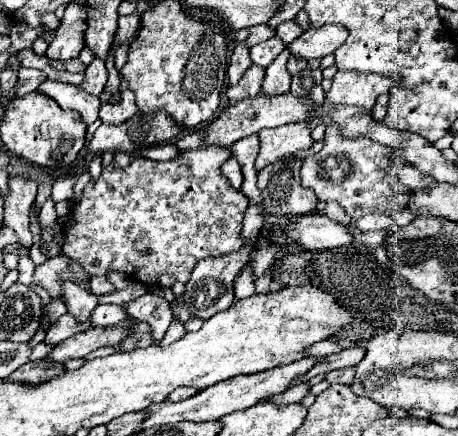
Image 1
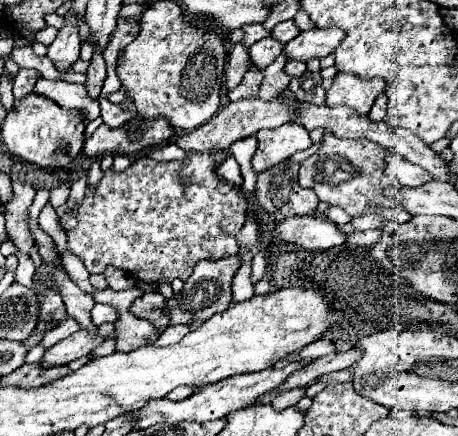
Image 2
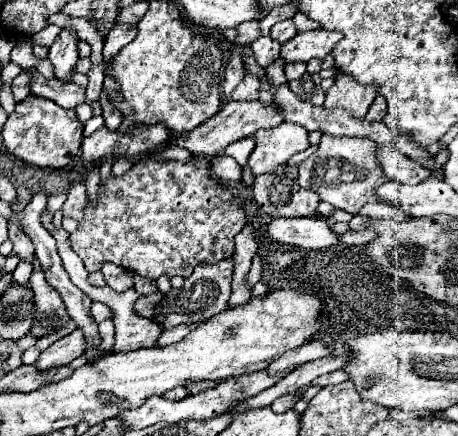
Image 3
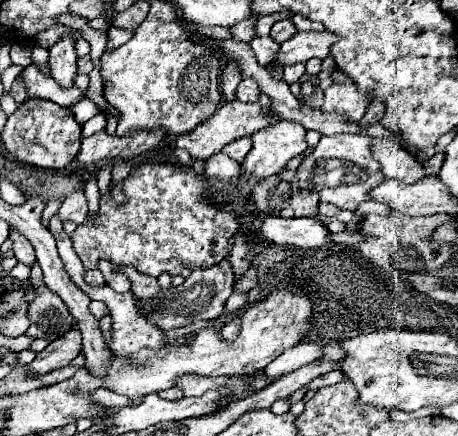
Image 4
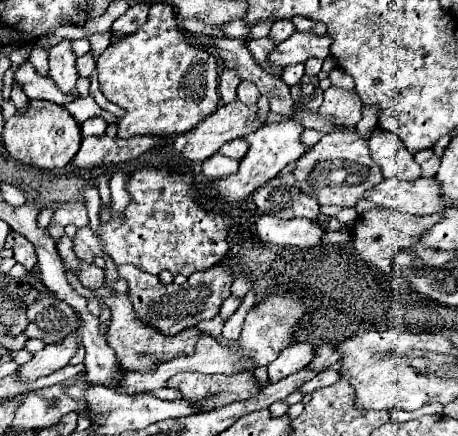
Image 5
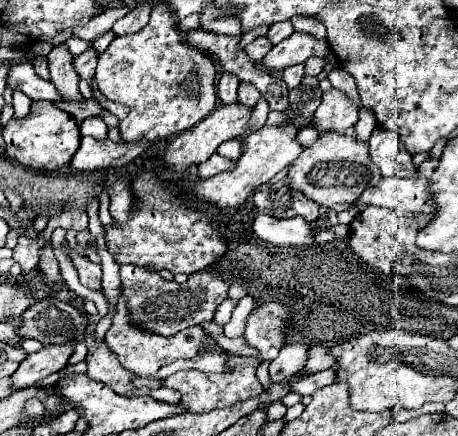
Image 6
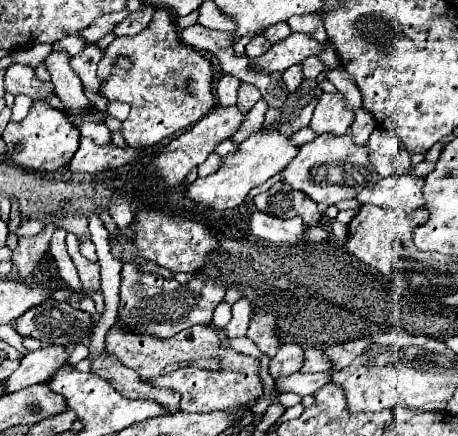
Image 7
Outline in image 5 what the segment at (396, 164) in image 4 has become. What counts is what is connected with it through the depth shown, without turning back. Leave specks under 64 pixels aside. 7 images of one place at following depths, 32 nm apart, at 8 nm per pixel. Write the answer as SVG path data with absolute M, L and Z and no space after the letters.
M376 130L370 136L370 156L382 168L384 178L416 180L420 176L420 166L394 132Z

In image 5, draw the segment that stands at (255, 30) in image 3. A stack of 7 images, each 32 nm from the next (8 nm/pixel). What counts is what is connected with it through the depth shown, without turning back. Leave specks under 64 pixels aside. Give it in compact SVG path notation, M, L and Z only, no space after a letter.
M230 20L228 24L216 24L214 28L222 30L230 38L246 38L248 36L248 28L246 28L244 20Z

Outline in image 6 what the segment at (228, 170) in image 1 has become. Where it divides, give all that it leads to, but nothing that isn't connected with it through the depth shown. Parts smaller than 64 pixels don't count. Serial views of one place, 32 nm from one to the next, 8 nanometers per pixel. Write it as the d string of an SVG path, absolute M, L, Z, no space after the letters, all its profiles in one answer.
M212 154L206 162L202 162L198 166L198 178L208 178L208 176L214 176L222 170L230 170L234 168L234 164L228 160L228 158L222 158L220 154Z

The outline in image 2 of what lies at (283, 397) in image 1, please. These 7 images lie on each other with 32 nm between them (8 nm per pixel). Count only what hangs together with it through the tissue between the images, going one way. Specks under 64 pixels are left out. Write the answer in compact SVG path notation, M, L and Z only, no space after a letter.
M296 388L296 390L290 390L290 392L284 392L284 394L280 394L280 396L276 396L274 400L272 400L272 406L276 408L276 410L284 410L284 408L290 408L290 406L296 406L298 404L298 400L304 396L304 388Z

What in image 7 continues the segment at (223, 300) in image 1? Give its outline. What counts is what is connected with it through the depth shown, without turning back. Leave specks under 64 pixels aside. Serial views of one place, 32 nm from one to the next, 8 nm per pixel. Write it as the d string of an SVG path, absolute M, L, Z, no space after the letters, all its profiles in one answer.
M124 262L118 320L126 332L170 338L194 324L210 324L212 312L222 302L224 294L226 288L222 284L204 280L202 276L194 276L188 284L180 284L174 278L168 280L156 274L140 272L132 262Z

